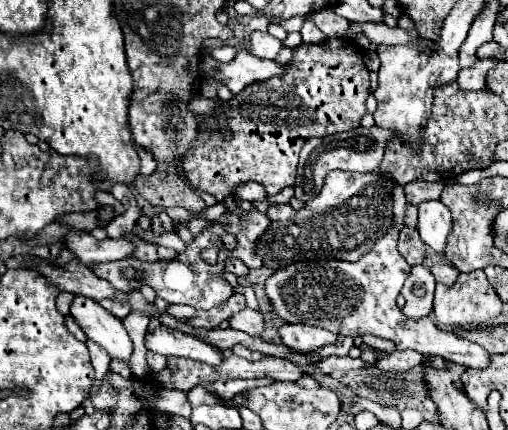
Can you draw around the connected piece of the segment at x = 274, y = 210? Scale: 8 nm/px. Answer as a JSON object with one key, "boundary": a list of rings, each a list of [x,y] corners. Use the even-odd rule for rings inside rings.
{"boundary":[[[277,204],[277,206],[271,206],[267,216],[271,220],[281,220],[281,222],[289,222],[293,216],[295,216],[295,208],[291,204]]]}

